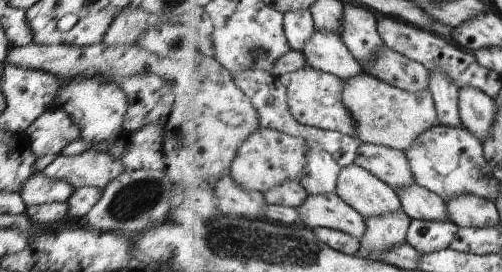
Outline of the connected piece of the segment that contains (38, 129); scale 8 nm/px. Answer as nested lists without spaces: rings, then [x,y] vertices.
[[[60,109],[42,111],[24,130],[29,150],[36,157],[60,154],[61,150],[78,137],[77,124]]]

